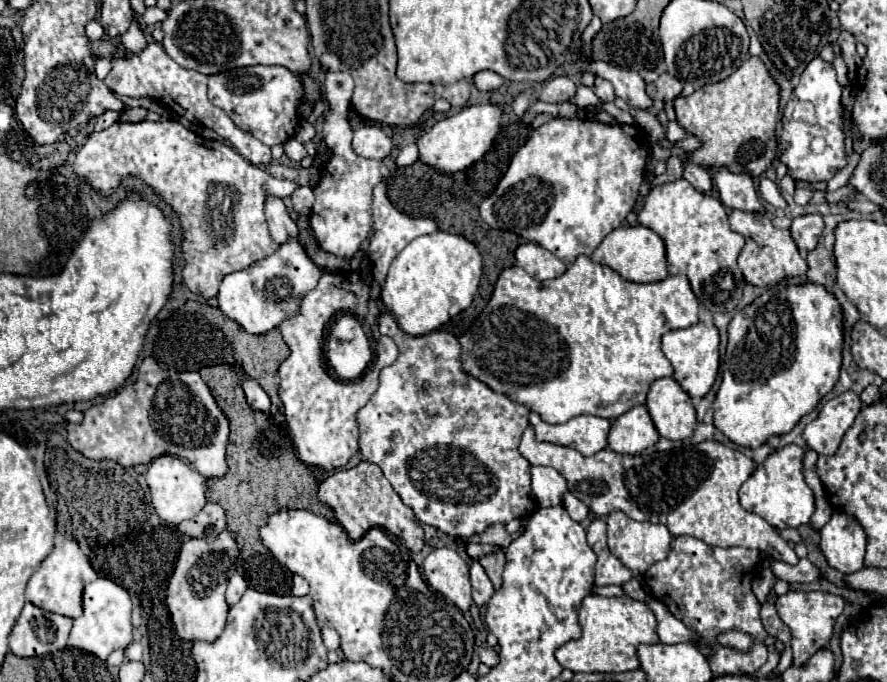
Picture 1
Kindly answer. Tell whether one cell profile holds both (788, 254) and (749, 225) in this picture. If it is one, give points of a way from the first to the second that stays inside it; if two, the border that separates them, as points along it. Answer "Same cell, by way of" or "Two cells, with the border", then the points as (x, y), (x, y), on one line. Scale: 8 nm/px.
Same cell, by way of (772, 242)

